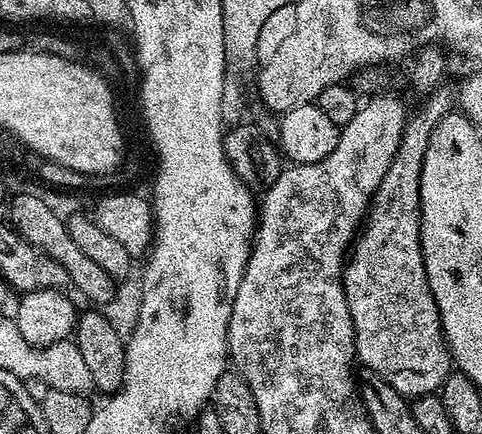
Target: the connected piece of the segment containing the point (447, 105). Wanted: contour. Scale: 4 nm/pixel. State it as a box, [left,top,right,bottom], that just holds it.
[342,85,456,397]

